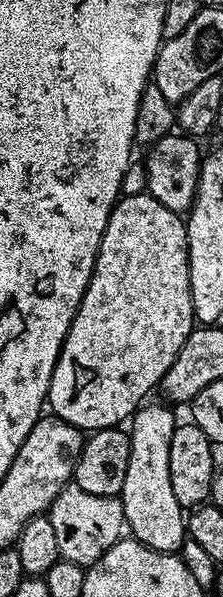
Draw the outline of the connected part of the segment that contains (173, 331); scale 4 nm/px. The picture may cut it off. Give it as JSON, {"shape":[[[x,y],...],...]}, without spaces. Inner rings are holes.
{"shape":[[[145,191],[129,197],[121,196],[112,206],[112,217],[106,223],[106,231],[102,235],[102,243],[98,247],[96,265],[92,269],[92,278],[82,295],[82,303],[77,307],[74,319],[70,323],[70,331],[66,335],[64,345],[56,360],[56,366],[48,388],[47,408],[54,411],[55,416],[63,417],[66,423],[77,427],[116,427],[121,424],[120,417],[127,418],[130,411],[137,408],[138,403],[145,400],[144,393],[159,386],[160,379],[166,375],[169,364],[176,353],[182,351],[185,337],[192,334],[194,318],[192,316],[192,292],[190,291],[190,267],[186,264],[186,221],[162,203],[152,200],[152,194]]]}

